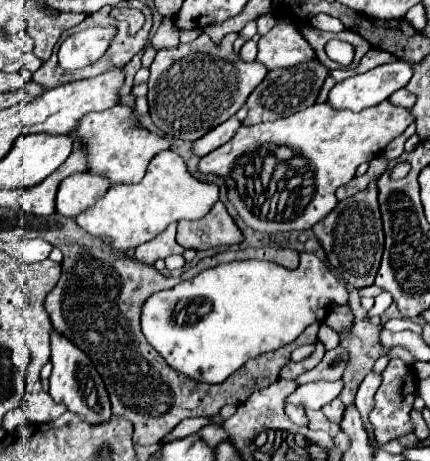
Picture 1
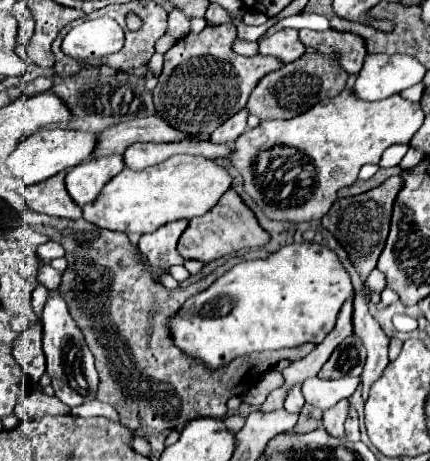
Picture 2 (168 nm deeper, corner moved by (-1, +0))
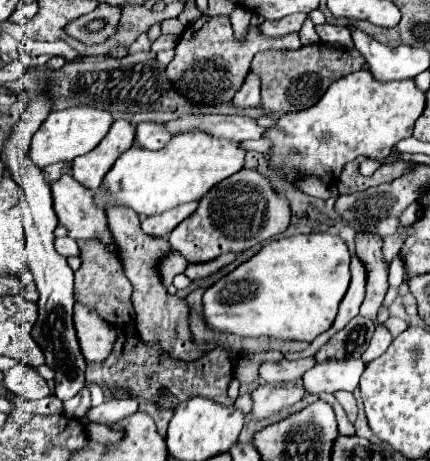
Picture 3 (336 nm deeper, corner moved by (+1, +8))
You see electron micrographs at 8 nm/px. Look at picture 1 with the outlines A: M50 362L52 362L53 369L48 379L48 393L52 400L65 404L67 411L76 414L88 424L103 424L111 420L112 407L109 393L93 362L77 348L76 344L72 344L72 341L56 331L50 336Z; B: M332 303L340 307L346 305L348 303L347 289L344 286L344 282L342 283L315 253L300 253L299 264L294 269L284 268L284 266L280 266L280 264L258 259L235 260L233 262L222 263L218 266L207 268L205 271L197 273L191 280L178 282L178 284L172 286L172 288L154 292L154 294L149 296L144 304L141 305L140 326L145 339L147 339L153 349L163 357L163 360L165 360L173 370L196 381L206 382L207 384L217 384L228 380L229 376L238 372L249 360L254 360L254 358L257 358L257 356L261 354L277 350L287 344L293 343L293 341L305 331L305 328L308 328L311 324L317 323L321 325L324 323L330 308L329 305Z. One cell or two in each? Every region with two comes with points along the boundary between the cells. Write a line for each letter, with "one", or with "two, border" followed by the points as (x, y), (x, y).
A: one
B: one

